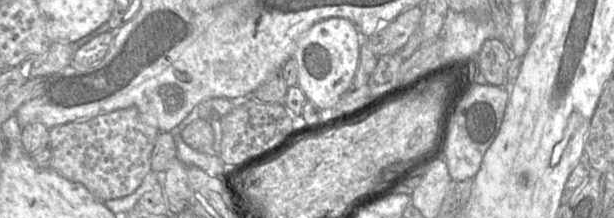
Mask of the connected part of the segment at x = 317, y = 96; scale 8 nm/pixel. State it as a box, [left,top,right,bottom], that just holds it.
[293,17,363,109]

